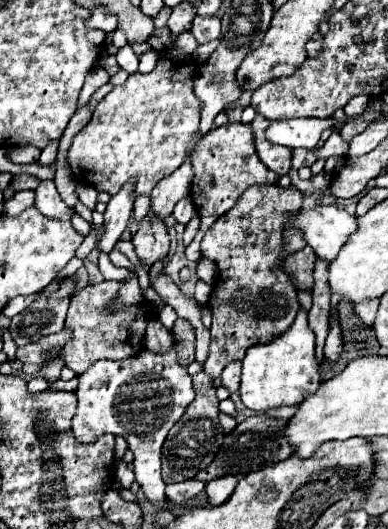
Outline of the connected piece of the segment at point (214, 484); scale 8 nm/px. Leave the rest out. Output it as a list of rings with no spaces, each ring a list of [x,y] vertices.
[[[226,475],[226,477],[218,477],[218,479],[212,479],[206,487],[206,495],[210,499],[212,505],[220,505],[220,503],[226,503],[228,497],[234,493],[238,485],[238,479],[234,475]]]

